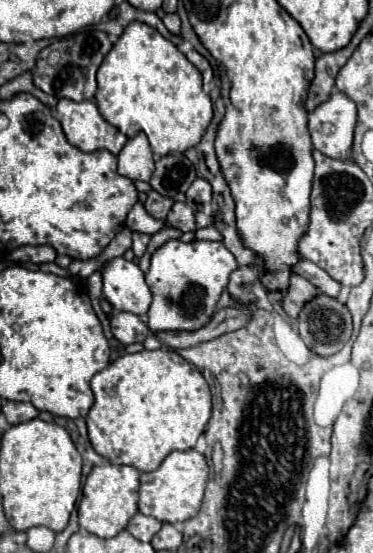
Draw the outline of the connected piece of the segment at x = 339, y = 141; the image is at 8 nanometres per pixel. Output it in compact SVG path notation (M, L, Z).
M333 91L327 101L309 113L309 131L313 147L333 159L347 159L353 143L353 127L357 121L357 107L341 93Z

